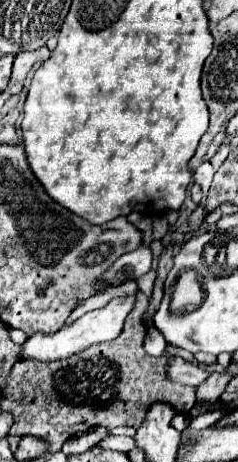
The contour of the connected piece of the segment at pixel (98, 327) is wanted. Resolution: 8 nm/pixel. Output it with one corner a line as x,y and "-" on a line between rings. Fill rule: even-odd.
117,297
117,299
111,299
105,307
95,309
95,311
89,311
83,317
79,317
77,321
73,321
69,325
63,325
55,333
33,333
23,343
21,353
19,353
19,359
37,359
37,361
43,361
43,363
51,363
51,361
67,359
67,357
71,357
71,355
75,355
79,351
85,351
93,343
111,341
111,339
115,339
121,333
123,321
129,315
133,303
135,303
135,297

